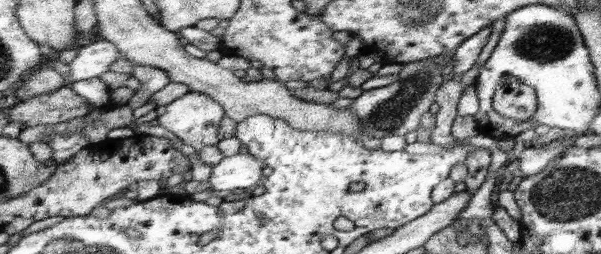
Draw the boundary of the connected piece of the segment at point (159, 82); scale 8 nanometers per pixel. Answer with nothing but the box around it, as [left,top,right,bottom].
[126,64,170,111]

